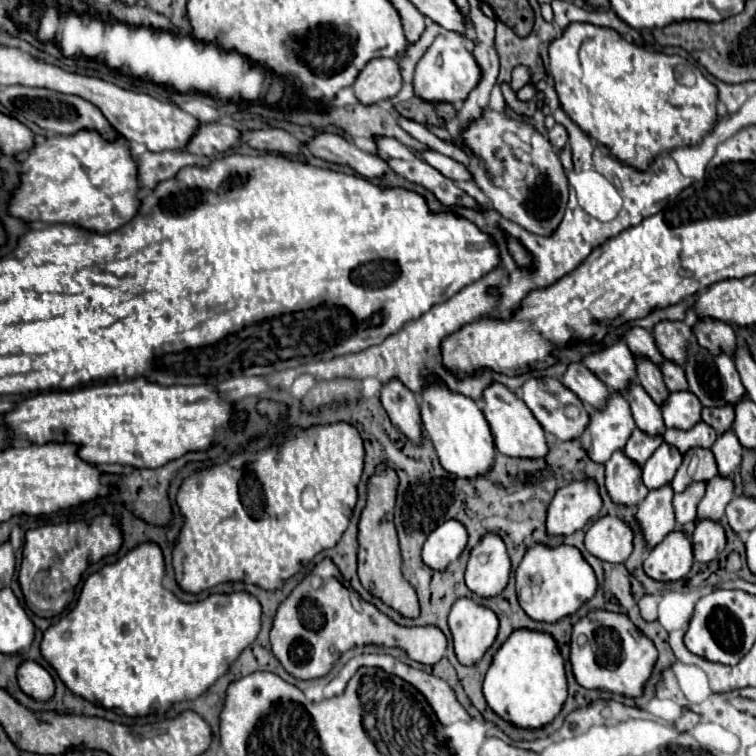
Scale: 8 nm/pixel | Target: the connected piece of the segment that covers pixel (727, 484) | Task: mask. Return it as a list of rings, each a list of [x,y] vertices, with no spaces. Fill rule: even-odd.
[[[716,474],[708,482],[706,494],[698,504],[698,520],[702,520],[702,516],[710,516],[710,520],[720,520],[732,496],[734,496],[734,480],[730,476]]]

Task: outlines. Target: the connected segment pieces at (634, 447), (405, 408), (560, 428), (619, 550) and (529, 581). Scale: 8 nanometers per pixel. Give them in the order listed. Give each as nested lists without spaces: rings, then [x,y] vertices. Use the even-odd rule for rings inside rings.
[[[636,428],[632,432],[632,436],[628,438],[624,452],[626,452],[626,456],[630,456],[630,460],[634,460],[642,466],[662,442],[664,442],[662,436],[650,436],[650,434],[642,432],[640,428]]]
[[[396,378],[388,380],[380,388],[380,402],[386,408],[390,420],[412,440],[422,442],[422,422],[418,420],[416,396]]]
[[[542,376],[542,378],[528,378],[522,386],[520,386],[520,398],[526,402],[526,406],[532,410],[534,418],[542,424],[544,430],[548,430],[550,434],[554,434],[558,440],[574,440],[578,438],[586,424],[588,424],[588,412],[586,408],[582,406],[582,402],[578,400],[578,396],[574,396],[568,388],[562,388],[562,382],[558,378],[552,378],[552,376]],[[568,404],[574,404],[578,406],[580,410],[580,416],[578,418],[568,418],[564,414],[564,408]]]
[[[618,516],[598,518],[586,532],[586,548],[600,560],[620,564],[632,554],[632,528]]]
[[[534,544],[526,550],[520,566],[516,568],[516,592],[520,606],[530,618],[542,622],[556,622],[568,614],[574,614],[586,600],[594,596],[596,576],[578,548],[566,544],[554,548]]]

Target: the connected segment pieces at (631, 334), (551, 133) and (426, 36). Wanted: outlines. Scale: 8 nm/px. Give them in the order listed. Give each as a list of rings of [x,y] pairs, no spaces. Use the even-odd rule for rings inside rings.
[[[632,326],[626,334],[624,334],[626,346],[632,350],[632,354],[640,354],[640,356],[650,356],[650,360],[654,360],[654,364],[662,364],[662,354],[658,352],[658,348],[654,348],[654,338],[650,336],[650,332],[646,328],[640,326]]]
[[[556,124],[552,130],[548,130],[548,138],[550,138],[550,144],[560,152],[566,144],[568,144],[568,132],[562,124]]]
[[[433,23],[426,27],[424,33],[417,42],[407,45],[400,61],[400,71],[405,83],[412,81],[418,60],[420,60],[424,52],[426,52],[434,41],[434,38],[436,38],[440,32],[441,27],[438,24]]]

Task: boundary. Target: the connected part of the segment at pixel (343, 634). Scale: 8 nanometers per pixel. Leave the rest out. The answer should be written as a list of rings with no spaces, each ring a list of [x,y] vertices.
[[[324,562],[318,564],[312,572],[320,574],[322,584],[318,588],[312,586],[308,578],[304,578],[290,596],[278,606],[274,624],[270,630],[270,644],[274,656],[280,664],[296,678],[320,678],[328,674],[332,662],[346,650],[364,644],[384,644],[398,646],[408,652],[412,660],[422,664],[436,664],[446,650],[446,636],[436,626],[400,626],[390,620],[384,612],[380,612],[374,604],[354,596],[352,589],[346,588],[336,576],[330,576],[324,568]]]

